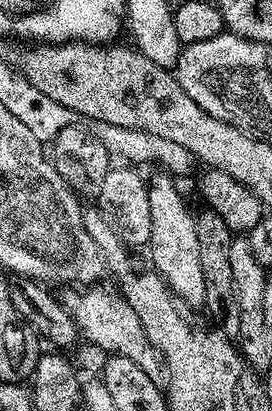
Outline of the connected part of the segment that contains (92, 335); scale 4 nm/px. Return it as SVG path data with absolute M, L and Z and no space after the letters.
M92 286L91 291L85 291L81 296L71 295L65 299L66 308L82 338L88 344L107 351L108 354L132 359L133 363L137 363L137 367L145 372L145 375L149 375L154 381L160 380L164 372L162 357L149 343L148 335L146 335L136 311L122 294L117 293L113 296L109 290L97 286Z

